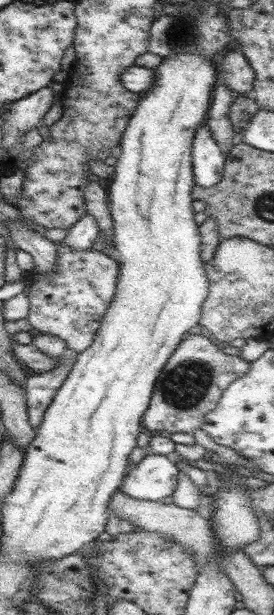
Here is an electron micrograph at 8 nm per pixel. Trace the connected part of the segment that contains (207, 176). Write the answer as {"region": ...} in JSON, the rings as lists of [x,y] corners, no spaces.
{"region":[[[205,122],[197,128],[192,148],[195,183],[202,187],[215,186],[223,179],[226,156],[222,154],[211,128]]]}

